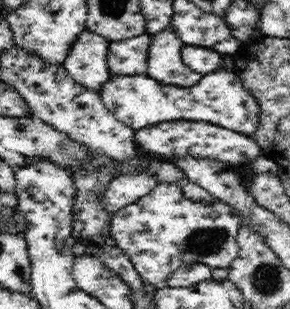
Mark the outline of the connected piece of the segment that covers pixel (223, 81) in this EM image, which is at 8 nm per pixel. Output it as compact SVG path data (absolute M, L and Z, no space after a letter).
M222 68L203 75L194 88L164 86L147 72L136 76L111 74L100 86L100 95L107 109L134 132L142 127L174 120L204 121L250 136L259 127L260 105L256 97L244 88L233 69Z

